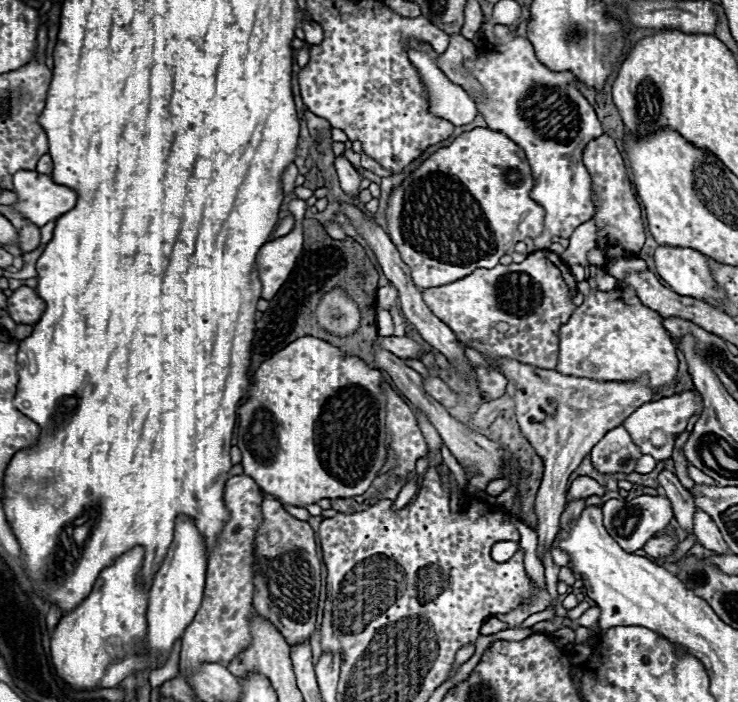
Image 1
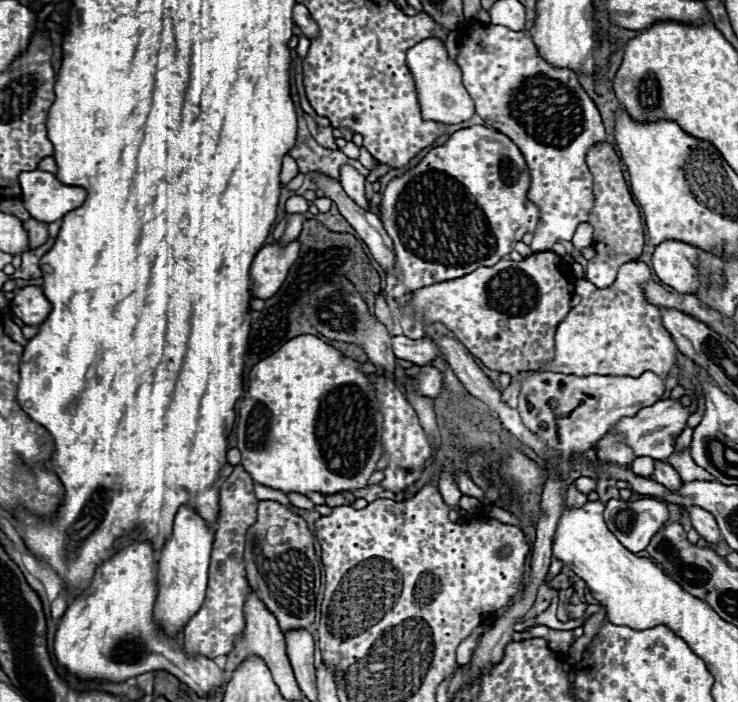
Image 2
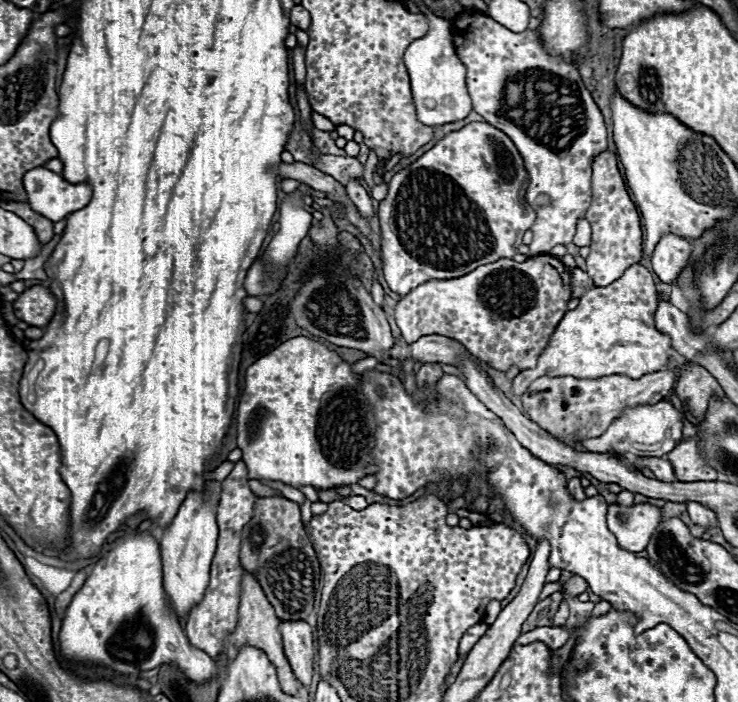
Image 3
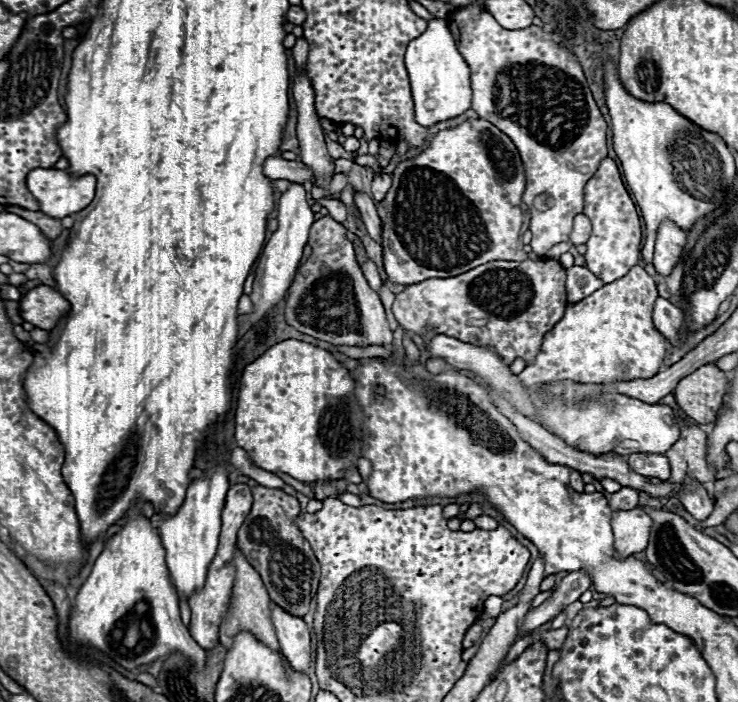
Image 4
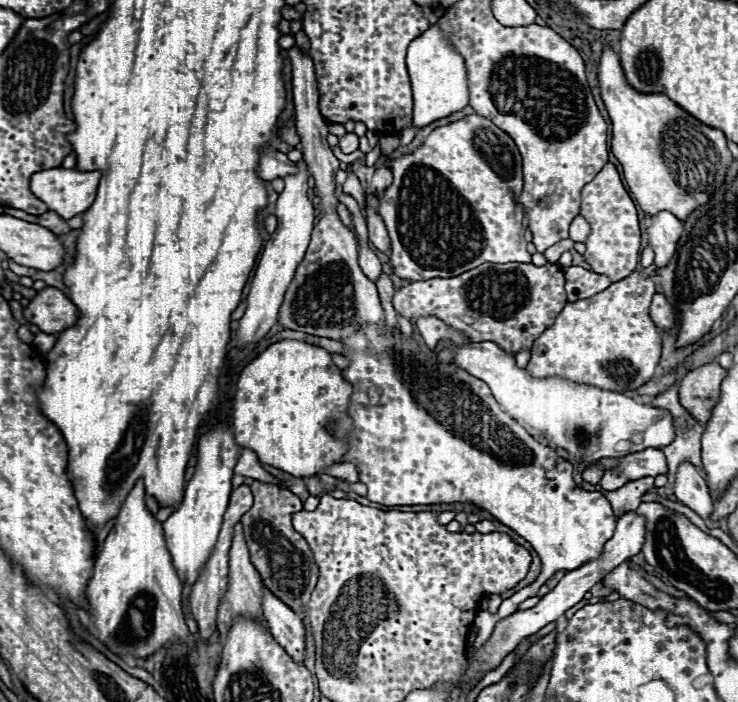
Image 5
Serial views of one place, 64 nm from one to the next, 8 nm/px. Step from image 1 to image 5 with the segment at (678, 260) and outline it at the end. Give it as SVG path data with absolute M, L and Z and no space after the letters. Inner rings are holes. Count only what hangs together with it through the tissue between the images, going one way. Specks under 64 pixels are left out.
M662 210L650 218L646 232L648 232L648 244L652 246L652 250L656 254L654 264L658 268L666 266L676 250L678 240L680 240L682 222L672 212Z

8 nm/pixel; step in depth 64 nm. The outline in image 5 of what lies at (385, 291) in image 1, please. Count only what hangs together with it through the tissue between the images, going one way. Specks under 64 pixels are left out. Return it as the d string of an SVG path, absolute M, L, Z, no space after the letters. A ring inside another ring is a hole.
M470 114L464 116L458 122L434 128L426 140L410 154L400 156L390 160L390 168L394 170L394 182L382 192L380 198L380 216L384 218L384 224L388 228L392 246L390 246L390 264L394 268L394 274L404 278L404 280L430 280L430 278L452 278L452 276L460 276L484 262L494 262L494 264L506 264L506 262L522 262L528 264L530 262L530 254L526 250L526 238L524 238L524 212L522 206L518 204L518 196L520 196L520 188L522 188L522 158L520 152L516 148L516 144L512 142L512 138L500 130L492 120L480 116L480 114Z

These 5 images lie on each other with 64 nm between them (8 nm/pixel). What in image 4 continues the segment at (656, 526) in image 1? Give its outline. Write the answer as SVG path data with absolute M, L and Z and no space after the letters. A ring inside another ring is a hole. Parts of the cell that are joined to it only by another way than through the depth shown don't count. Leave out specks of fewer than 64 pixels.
M640 508L612 512L612 530L614 530L614 552L618 558L632 556L642 552L648 546L652 518Z

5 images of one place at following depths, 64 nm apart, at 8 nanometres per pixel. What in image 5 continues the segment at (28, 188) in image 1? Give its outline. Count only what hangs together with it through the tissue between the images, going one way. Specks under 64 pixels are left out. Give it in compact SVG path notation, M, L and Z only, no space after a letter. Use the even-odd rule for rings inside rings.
M50 168L36 172L30 186L32 192L46 202L48 210L56 210L62 218L72 218L92 206L100 176L100 170L82 172L78 168Z

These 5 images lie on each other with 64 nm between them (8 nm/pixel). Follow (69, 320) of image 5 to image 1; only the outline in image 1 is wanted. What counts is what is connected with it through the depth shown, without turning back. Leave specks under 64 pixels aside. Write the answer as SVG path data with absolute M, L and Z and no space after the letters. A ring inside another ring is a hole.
M20 286L8 298L8 312L18 324L36 324L46 310L46 302L36 294L34 288Z

